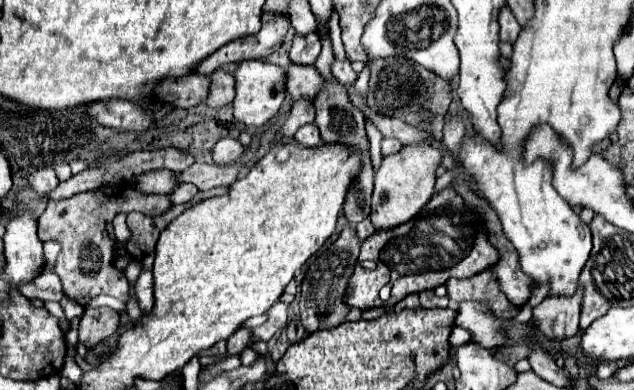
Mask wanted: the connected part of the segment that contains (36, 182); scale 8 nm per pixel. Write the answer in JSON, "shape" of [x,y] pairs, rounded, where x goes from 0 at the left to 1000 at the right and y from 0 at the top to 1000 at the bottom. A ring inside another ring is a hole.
{"shape":[[[60,431],[50,446],[44,446],[41,462],[44,462],[44,477],[60,497],[79,497],[95,472],[82,431]]]}

